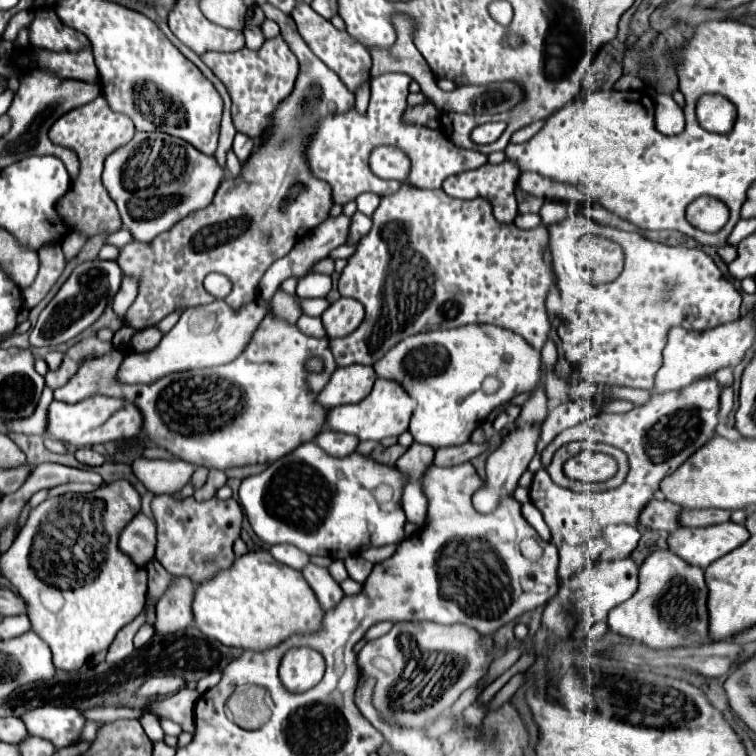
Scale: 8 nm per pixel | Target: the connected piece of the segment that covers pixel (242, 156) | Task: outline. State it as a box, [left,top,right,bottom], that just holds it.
[233,132,255,164]

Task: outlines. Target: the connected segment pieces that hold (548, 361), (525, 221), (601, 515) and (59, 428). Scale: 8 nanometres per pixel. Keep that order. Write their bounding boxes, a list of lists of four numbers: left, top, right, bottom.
[[541,340,559,372],[513,214,541,230],[529,378,721,554],[45,394,143,448]]

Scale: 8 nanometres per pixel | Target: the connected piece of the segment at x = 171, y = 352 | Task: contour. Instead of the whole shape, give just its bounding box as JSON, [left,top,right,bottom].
[117,298,269,384]

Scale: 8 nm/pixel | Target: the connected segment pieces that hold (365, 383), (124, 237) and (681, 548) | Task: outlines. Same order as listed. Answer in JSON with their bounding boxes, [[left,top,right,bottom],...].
[[317,366,375,408],[106,229,133,247],[667,522,749,568]]

